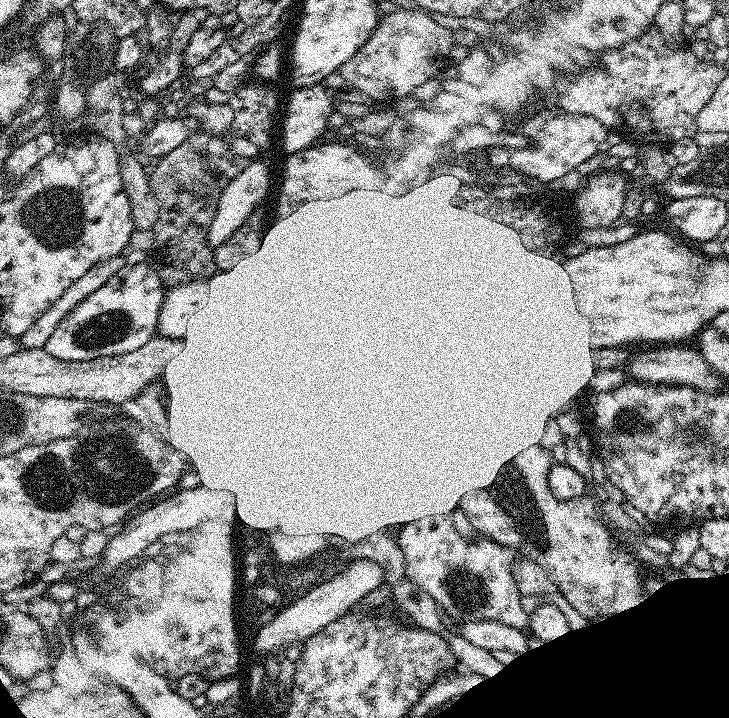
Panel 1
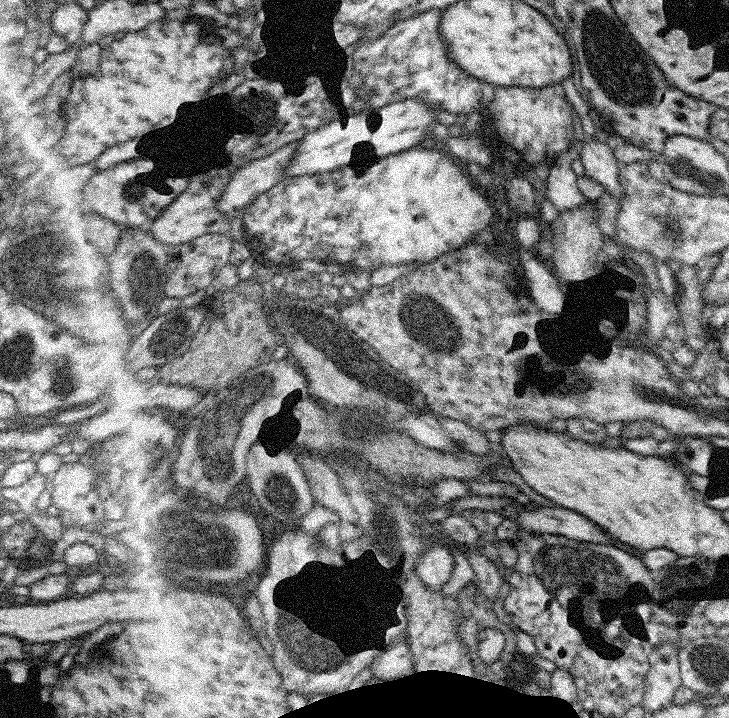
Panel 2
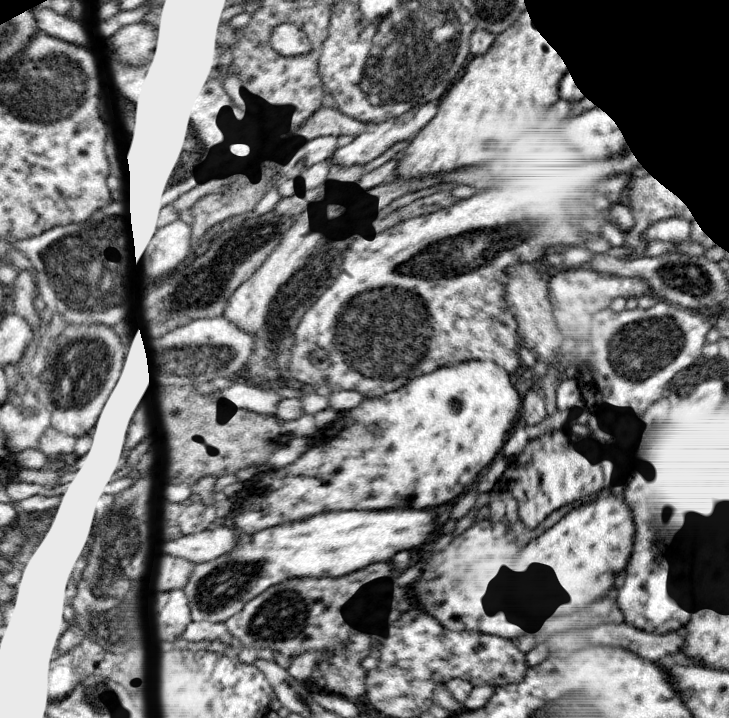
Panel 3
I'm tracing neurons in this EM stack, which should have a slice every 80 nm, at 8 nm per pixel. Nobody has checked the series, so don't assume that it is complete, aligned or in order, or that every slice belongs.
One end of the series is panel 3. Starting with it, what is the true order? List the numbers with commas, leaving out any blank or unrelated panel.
3, 2, 1

